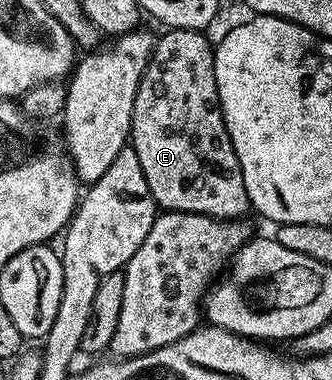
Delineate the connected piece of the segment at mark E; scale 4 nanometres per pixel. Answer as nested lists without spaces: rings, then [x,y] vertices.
[[[171,28],[163,31],[164,35],[155,39],[152,48],[152,58],[148,61],[148,67],[146,72],[142,76],[142,80],[138,84],[138,92],[134,96],[134,112],[132,113],[132,132],[130,135],[130,149],[134,152],[138,152],[138,164],[142,164],[142,176],[146,176],[146,184],[150,188],[150,196],[156,201],[157,207],[161,211],[173,210],[174,212],[194,212],[195,214],[201,214],[202,216],[210,216],[211,218],[230,218],[233,220],[240,220],[245,217],[244,213],[249,213],[250,203],[248,200],[248,193],[246,192],[246,180],[242,180],[242,168],[238,164],[238,156],[234,152],[234,144],[230,140],[230,132],[226,132],[226,124],[224,123],[224,117],[220,111],[220,101],[218,100],[218,88],[216,87],[216,81],[214,80],[214,56],[216,55],[213,43],[208,43],[208,34],[198,30],[174,30]]]

